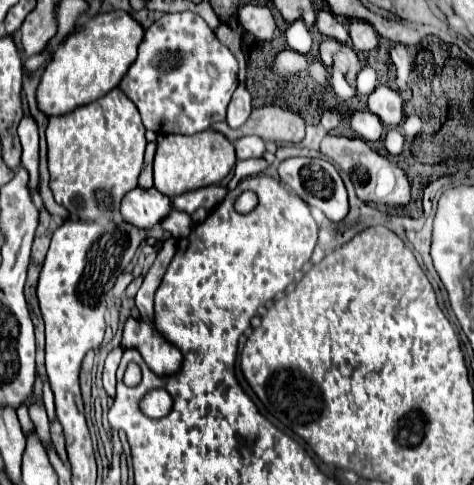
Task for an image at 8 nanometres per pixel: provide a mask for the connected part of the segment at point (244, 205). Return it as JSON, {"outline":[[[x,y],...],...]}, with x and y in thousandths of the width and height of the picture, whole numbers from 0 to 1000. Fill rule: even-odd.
{"outline":[[[515,394],[494,414],[494,431],[502,439],[527,439],[536,427],[540,427],[540,398],[536,394]]]}

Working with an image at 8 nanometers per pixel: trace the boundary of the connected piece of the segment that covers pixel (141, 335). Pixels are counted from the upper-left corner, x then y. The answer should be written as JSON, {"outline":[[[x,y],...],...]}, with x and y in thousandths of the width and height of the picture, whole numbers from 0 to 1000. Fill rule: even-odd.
{"outline":[[[350,493],[342,501],[342,513],[333,522],[333,534],[329,542],[321,546],[321,555],[312,559],[312,567],[304,571],[304,584],[300,592],[291,596],[287,604],[287,633],[295,641],[295,658],[270,658],[266,670],[262,670],[262,691],[257,691],[257,720],[291,720],[300,740],[308,744],[308,753],[325,765],[325,769],[338,769],[338,773],[354,773],[354,769],[371,769],[371,761],[380,761],[380,744],[384,744],[384,728],[342,695],[342,687],[333,687],[325,678],[325,637],[321,637],[321,616],[325,616],[325,600],[333,596],[338,588],[338,571],[346,567],[346,555],[354,551],[354,538],[367,530],[367,493]]]}

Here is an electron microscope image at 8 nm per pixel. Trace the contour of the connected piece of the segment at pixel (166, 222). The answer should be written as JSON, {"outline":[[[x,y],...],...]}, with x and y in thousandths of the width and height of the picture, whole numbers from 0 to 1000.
{"outline":[[[359,435],[342,456],[338,464],[346,464],[350,476],[359,476],[367,489],[392,489],[405,472],[405,452],[397,439],[380,439],[380,435]]]}

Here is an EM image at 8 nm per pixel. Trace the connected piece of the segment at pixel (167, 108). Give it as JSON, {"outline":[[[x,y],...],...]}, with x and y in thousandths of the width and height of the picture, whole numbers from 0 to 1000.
{"outline":[[[401,23],[388,27],[350,27],[342,39],[321,47],[308,60],[304,85],[291,97],[291,122],[270,142],[253,167],[253,184],[283,208],[300,237],[308,266],[325,274],[384,274],[409,278],[430,266],[443,266],[451,254],[477,245],[477,221],[489,204],[489,192],[502,179],[502,130],[485,101],[468,93],[451,64]]]}

